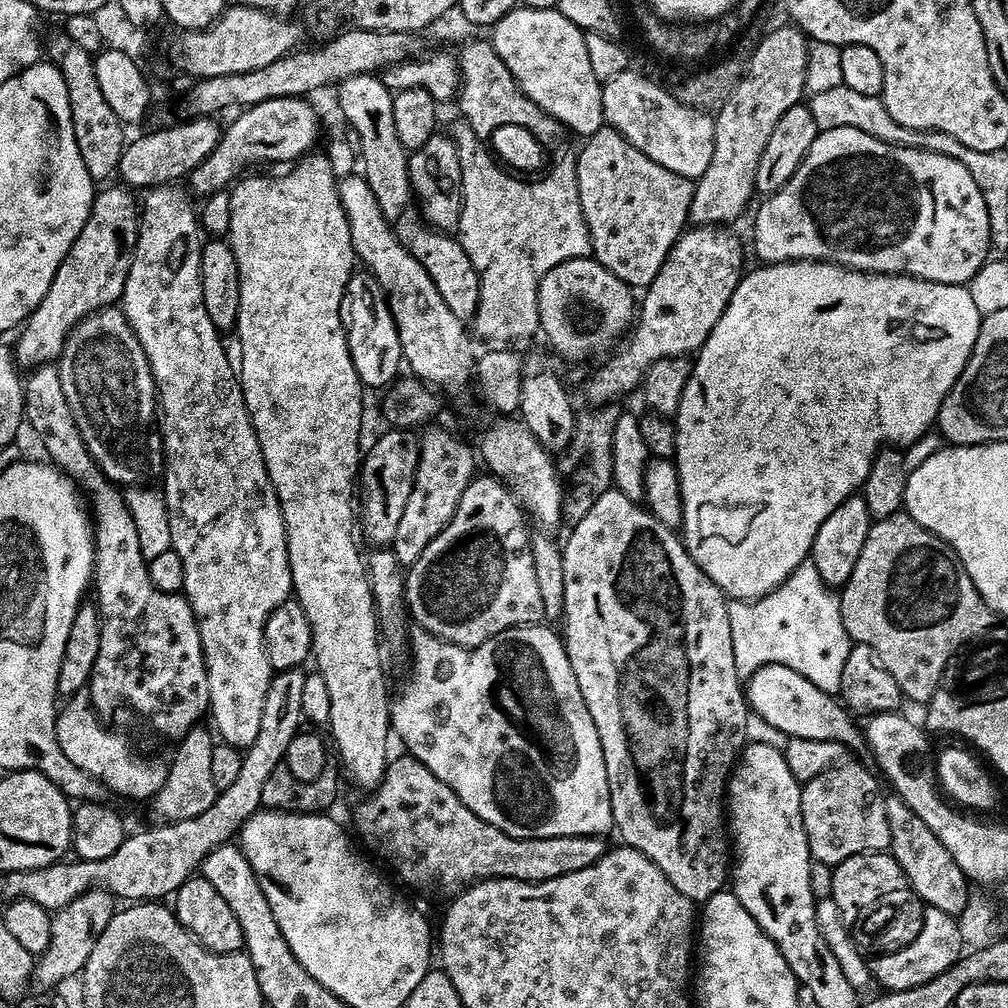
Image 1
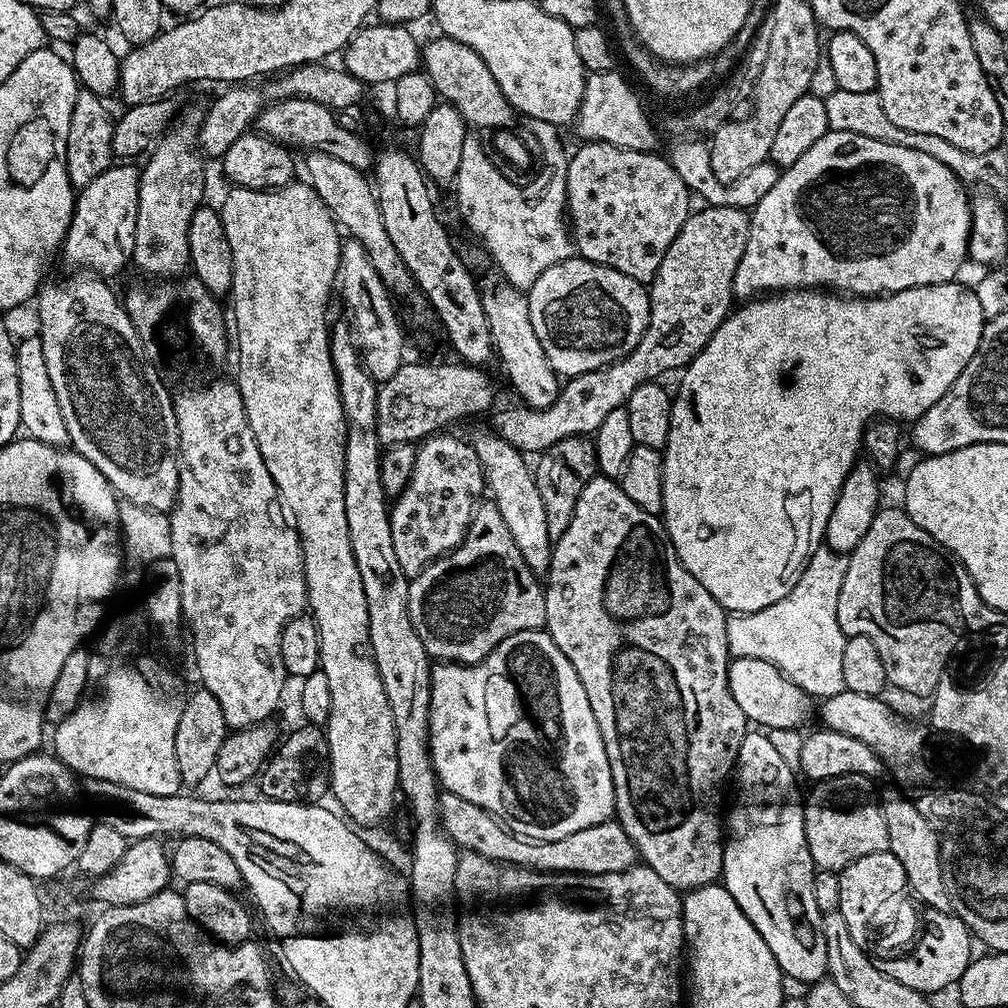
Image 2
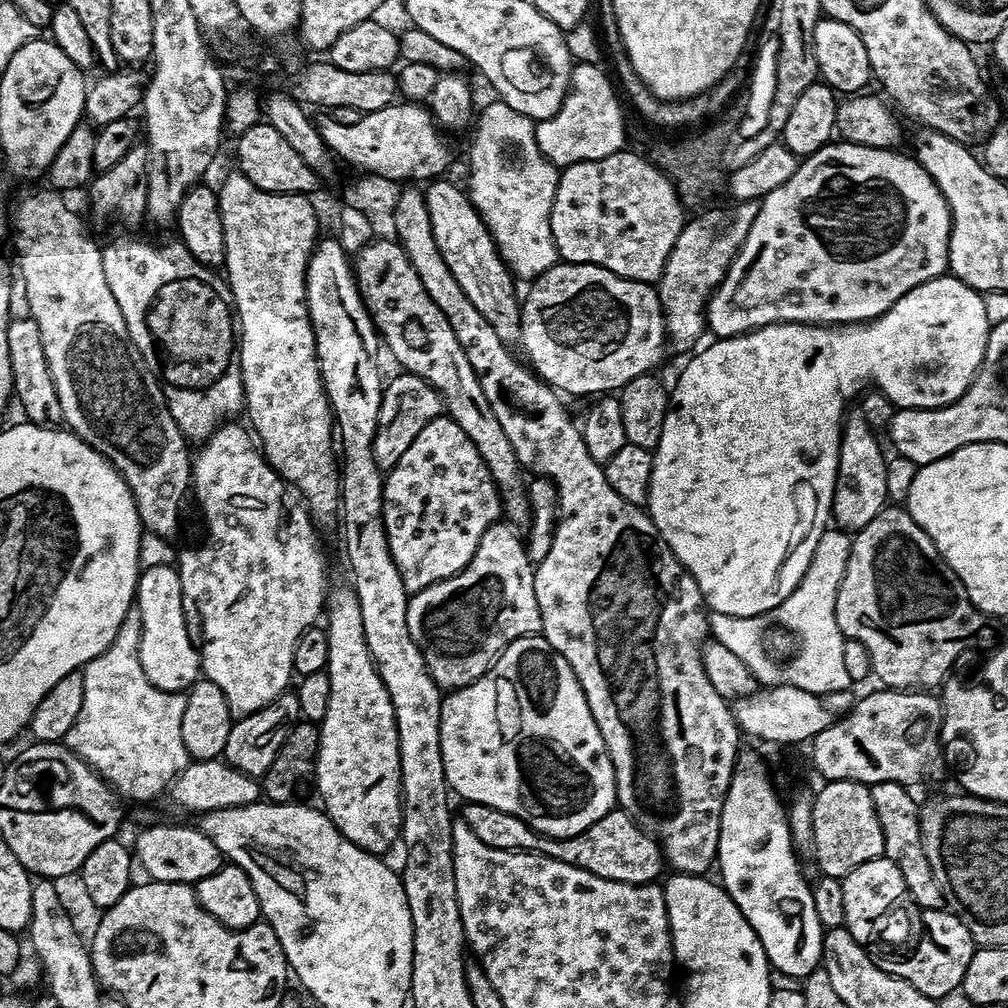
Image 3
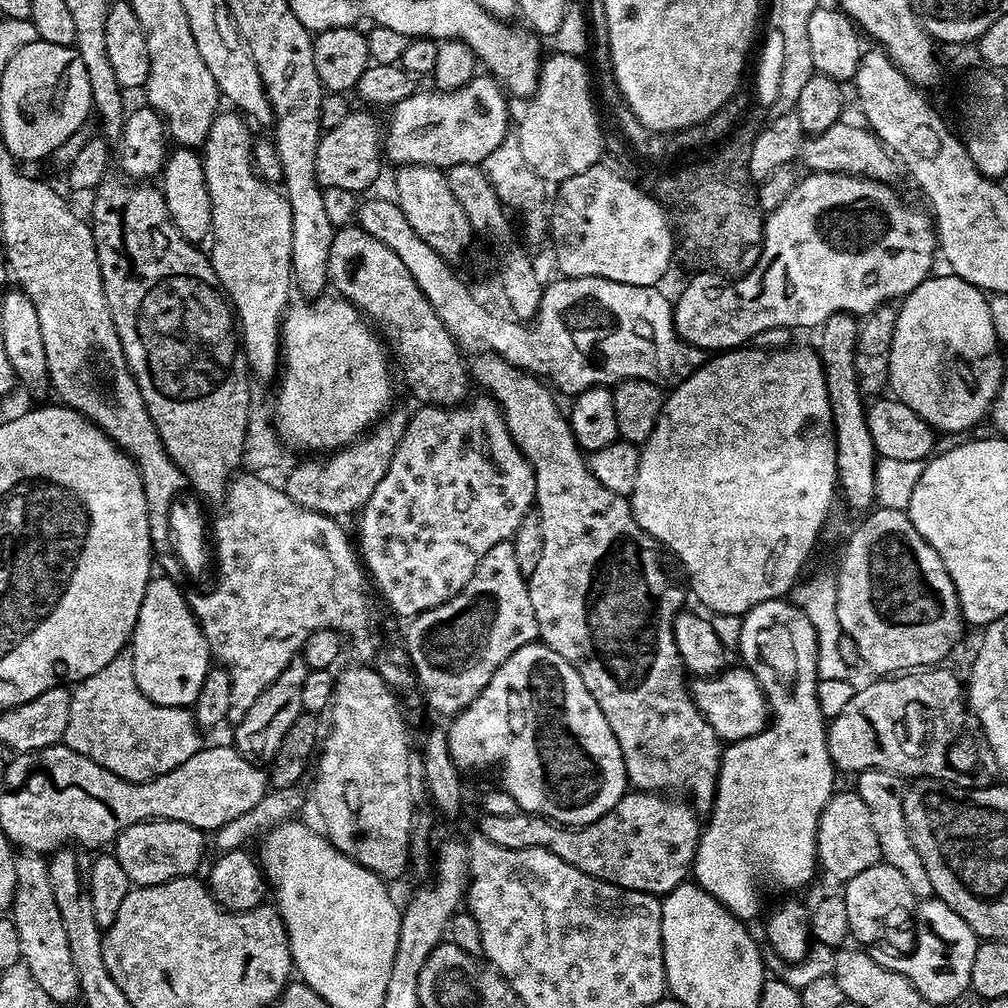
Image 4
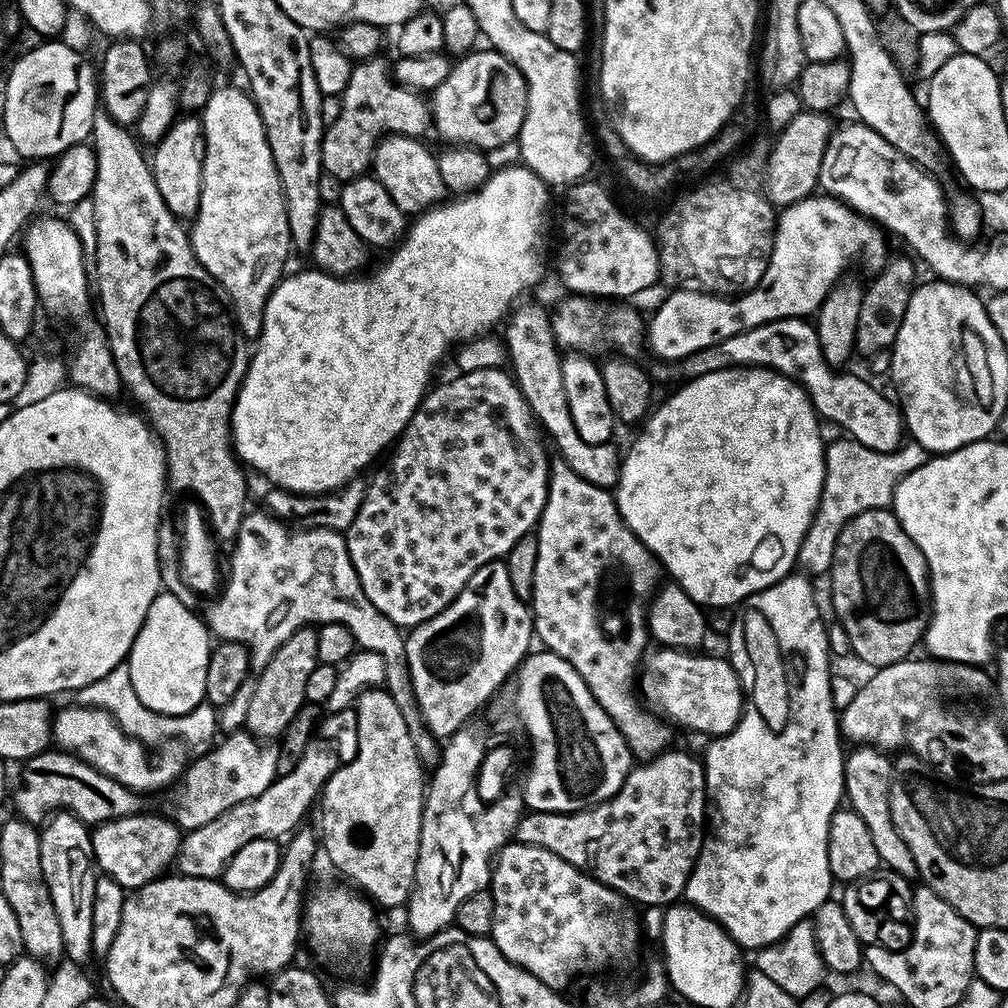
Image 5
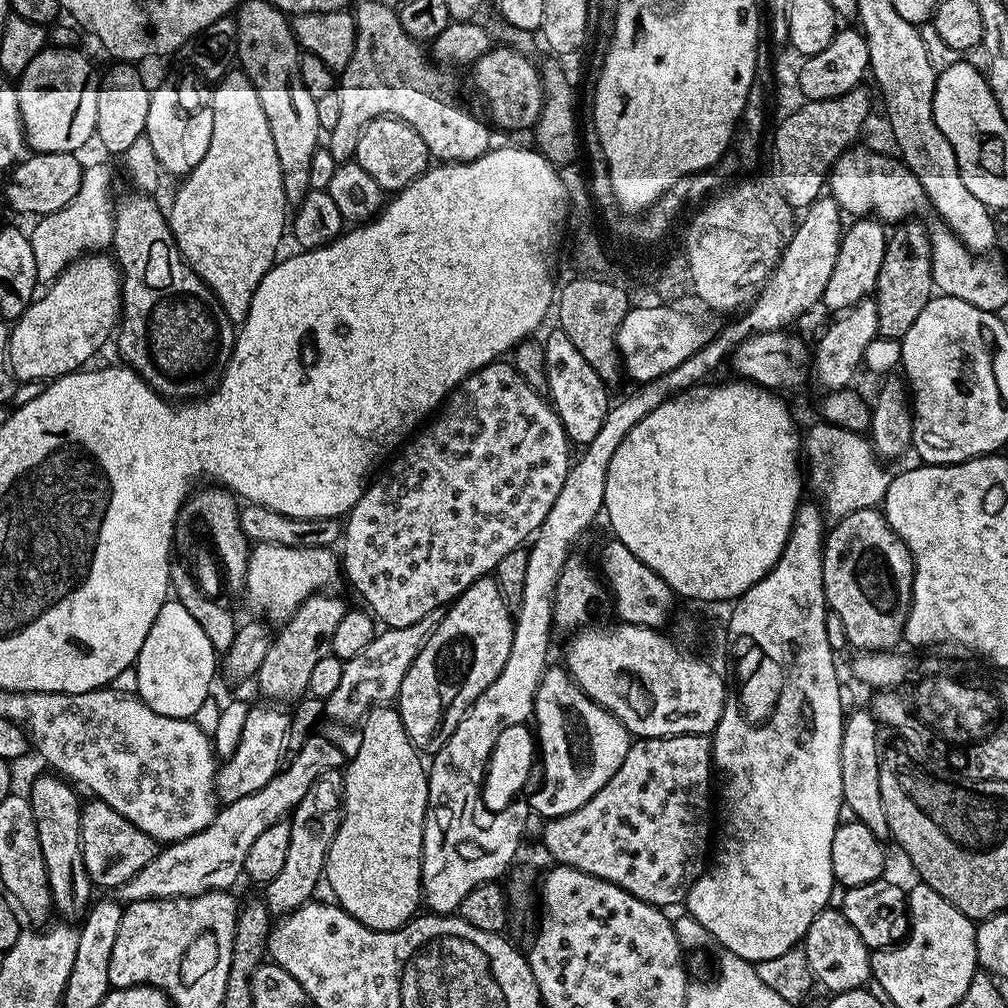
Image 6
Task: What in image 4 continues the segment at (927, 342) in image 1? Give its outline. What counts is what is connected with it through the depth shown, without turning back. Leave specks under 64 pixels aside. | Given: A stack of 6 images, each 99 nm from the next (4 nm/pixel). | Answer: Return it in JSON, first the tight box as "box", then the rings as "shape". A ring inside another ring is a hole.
{"box":[630,276,1002,617],"shape":[[[935,276],[923,280],[899,305],[890,350],[890,392],[937,433],[964,432],[989,415],[996,391],[1000,389],[1002,369],[996,353],[998,341],[994,322],[990,322],[988,296],[957,276]],[[745,346],[733,348],[705,359],[704,365],[686,382],[671,389],[665,395],[664,405],[660,411],[658,422],[654,426],[654,434],[640,448],[640,461],[638,462],[638,482],[634,482],[634,490],[630,497],[632,513],[646,530],[658,542],[662,542],[668,551],[676,555],[680,567],[684,569],[690,581],[690,592],[697,596],[709,613],[730,614],[743,617],[750,611],[767,600],[778,600],[787,597],[797,583],[800,571],[824,528],[824,519],[832,508],[832,495],[838,492],[836,483],[836,436],[832,432],[832,411],[826,390],[824,367],[820,361],[819,352],[808,348],[757,348]]]}

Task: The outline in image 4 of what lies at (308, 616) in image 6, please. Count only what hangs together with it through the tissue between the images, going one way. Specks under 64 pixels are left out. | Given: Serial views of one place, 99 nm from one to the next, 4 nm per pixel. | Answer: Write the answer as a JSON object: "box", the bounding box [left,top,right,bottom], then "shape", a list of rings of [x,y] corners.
{"box":[234,658,310,766],"shape":[[[303,658],[290,661],[286,670],[258,694],[258,699],[254,701],[254,706],[246,710],[246,714],[241,720],[235,721],[236,740],[234,746],[240,751],[251,764],[261,766],[267,765],[278,754],[278,746],[282,746],[282,738],[286,735],[286,730],[290,730],[294,718],[298,718],[304,711],[302,706],[302,685],[306,683],[306,674],[310,671]]]}

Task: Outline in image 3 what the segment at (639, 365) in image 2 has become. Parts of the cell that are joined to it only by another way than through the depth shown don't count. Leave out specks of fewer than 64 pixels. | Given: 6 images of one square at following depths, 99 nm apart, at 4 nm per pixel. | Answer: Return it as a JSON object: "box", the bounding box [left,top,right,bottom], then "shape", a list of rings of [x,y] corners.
{"box":[656,199,761,352],"shape":[[[761,199],[741,200],[738,208],[708,210],[685,223],[680,231],[656,289],[663,308],[664,325],[669,345],[680,352],[693,351],[707,329],[707,304],[725,277],[742,242],[746,240],[758,211]]]}

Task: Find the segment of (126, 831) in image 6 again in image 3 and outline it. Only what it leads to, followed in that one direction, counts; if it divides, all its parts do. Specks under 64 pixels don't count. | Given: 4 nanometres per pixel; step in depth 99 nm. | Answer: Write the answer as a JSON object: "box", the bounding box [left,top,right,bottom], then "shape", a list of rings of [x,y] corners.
{"box":[134,824,222,885],"shape":[[[156,824],[153,828],[144,828],[136,836],[134,844],[134,860],[137,865],[144,867],[148,880],[162,882],[178,882],[195,885],[202,876],[214,874],[222,863],[218,846],[206,838],[199,827],[188,824]]]}

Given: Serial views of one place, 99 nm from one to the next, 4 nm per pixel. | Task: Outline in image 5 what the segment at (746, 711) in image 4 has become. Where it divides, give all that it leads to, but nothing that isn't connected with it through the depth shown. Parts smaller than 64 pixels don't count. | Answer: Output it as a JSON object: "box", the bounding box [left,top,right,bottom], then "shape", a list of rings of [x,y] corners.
{"box":[638,646,746,738],"shape":[[[663,646],[655,650],[643,657],[638,673],[638,692],[643,707],[677,729],[689,728],[707,738],[725,736],[736,728],[746,697],[731,660],[723,655],[699,656],[701,653],[696,650]]]}

